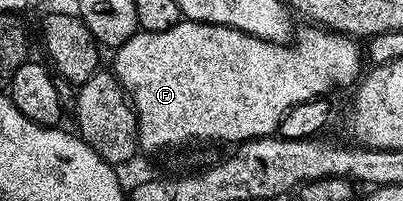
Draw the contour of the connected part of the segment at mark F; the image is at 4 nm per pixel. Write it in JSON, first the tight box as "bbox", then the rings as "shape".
{"bbox":[110,20,362,154],"shape":[[[182,20],[174,24],[174,28],[166,28],[166,32],[140,30],[133,38],[115,47],[116,59],[110,70],[124,87],[124,93],[136,111],[139,149],[156,154],[167,146],[184,146],[191,138],[196,142],[224,141],[231,144],[249,142],[251,138],[267,138],[279,131],[290,108],[327,95],[327,90],[335,86],[355,83],[362,74],[361,43],[346,34],[325,30],[315,24],[307,28],[309,30],[301,34],[299,31],[291,44],[285,44],[267,42],[229,26]]]}

